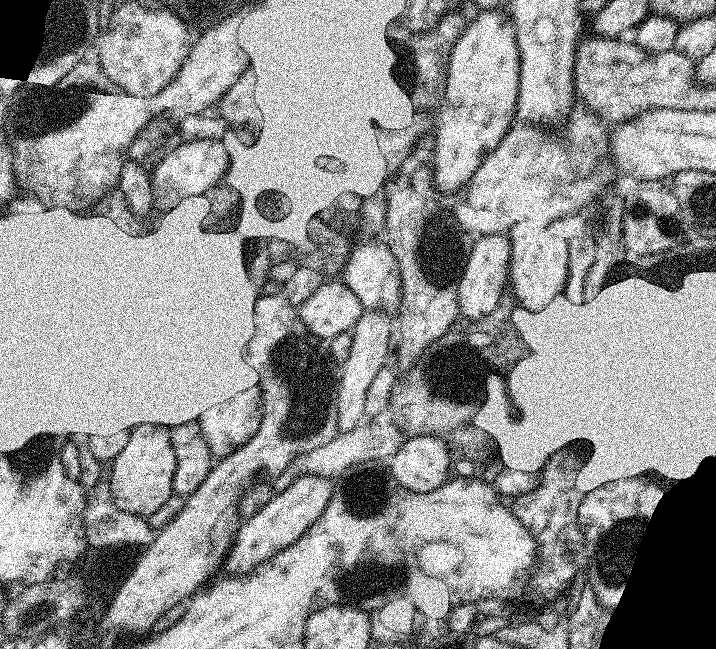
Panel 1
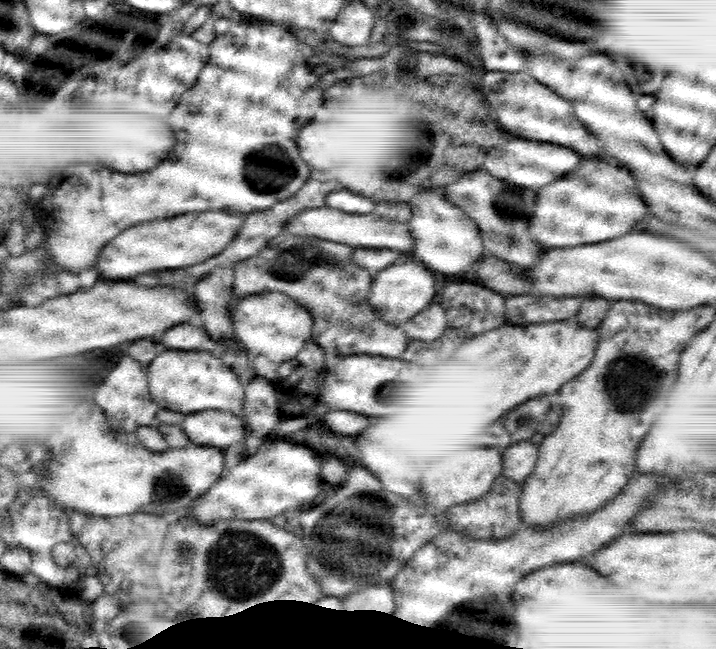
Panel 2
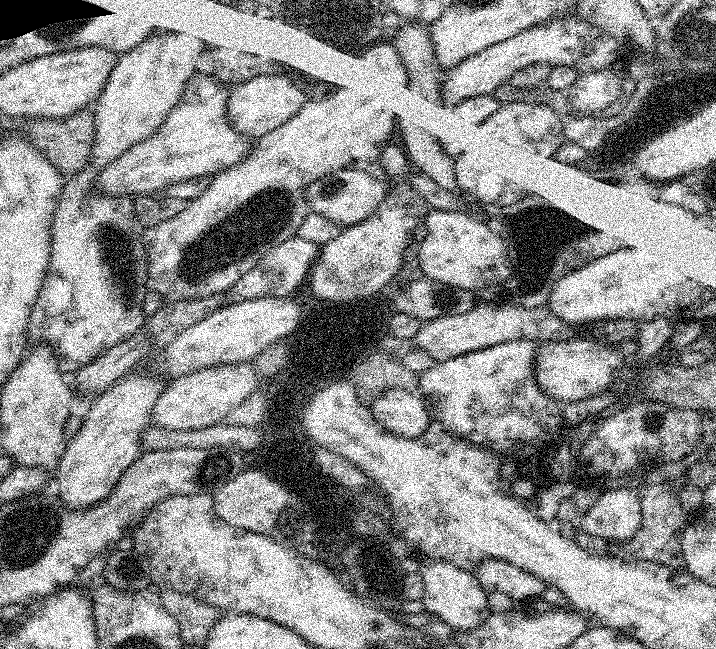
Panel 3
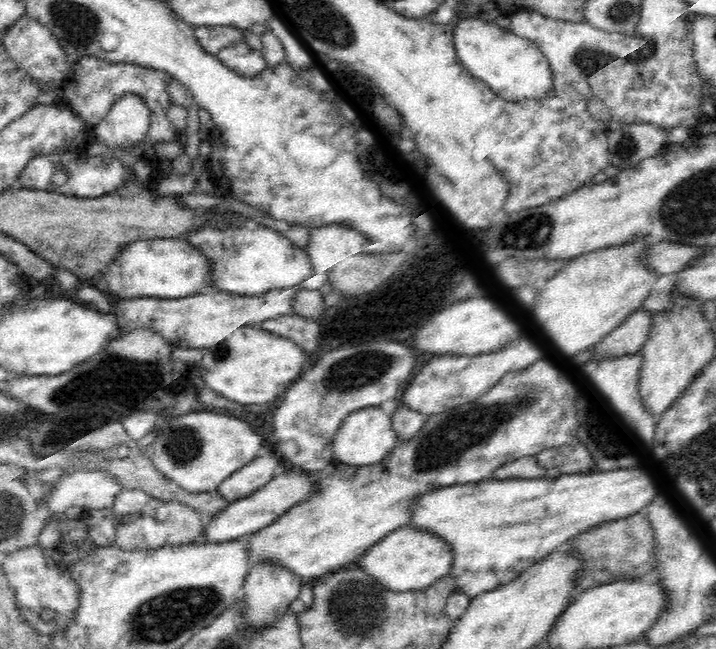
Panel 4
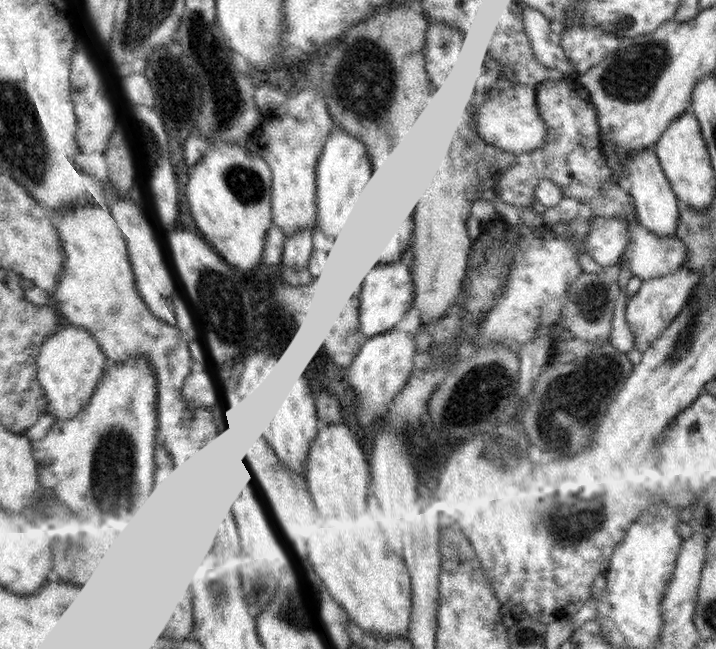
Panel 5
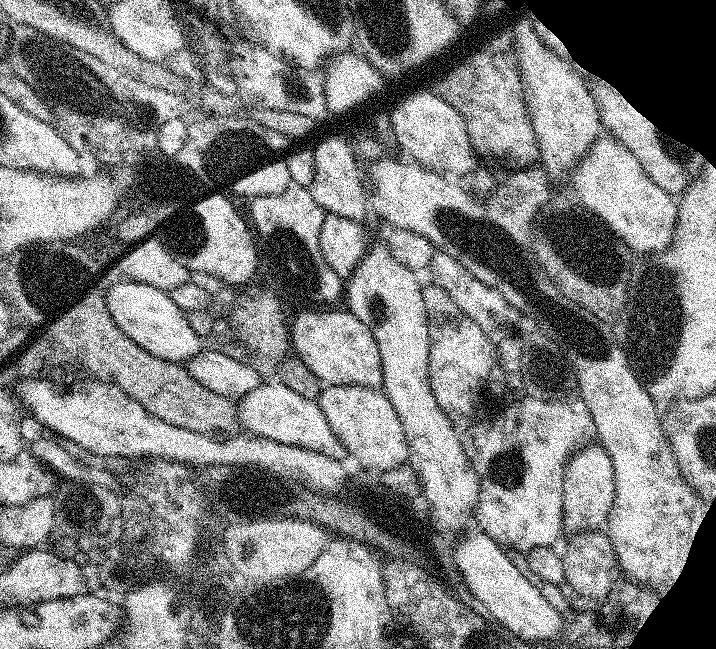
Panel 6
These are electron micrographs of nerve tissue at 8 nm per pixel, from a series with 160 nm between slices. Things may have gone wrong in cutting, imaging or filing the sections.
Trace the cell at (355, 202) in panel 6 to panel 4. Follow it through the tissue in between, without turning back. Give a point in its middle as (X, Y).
(292, 487)

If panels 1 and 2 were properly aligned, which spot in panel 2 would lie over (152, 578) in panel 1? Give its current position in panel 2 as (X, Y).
(96, 326)

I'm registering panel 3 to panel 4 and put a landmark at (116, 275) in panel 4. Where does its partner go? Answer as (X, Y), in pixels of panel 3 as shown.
(592, 349)

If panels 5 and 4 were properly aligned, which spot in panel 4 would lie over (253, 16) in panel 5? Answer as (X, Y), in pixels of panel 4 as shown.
(30, 343)

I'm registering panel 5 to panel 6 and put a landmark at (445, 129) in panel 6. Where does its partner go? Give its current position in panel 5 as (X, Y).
(56, 364)

